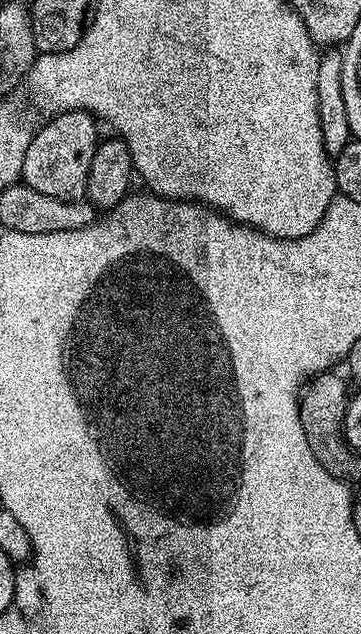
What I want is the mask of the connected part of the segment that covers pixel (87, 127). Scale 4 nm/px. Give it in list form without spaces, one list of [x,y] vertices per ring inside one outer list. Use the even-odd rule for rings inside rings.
[[[85,109],[62,111],[47,121],[50,122],[45,122],[28,143],[28,151],[24,151],[21,184],[54,199],[81,201],[88,187],[88,166],[100,140],[99,122]]]

